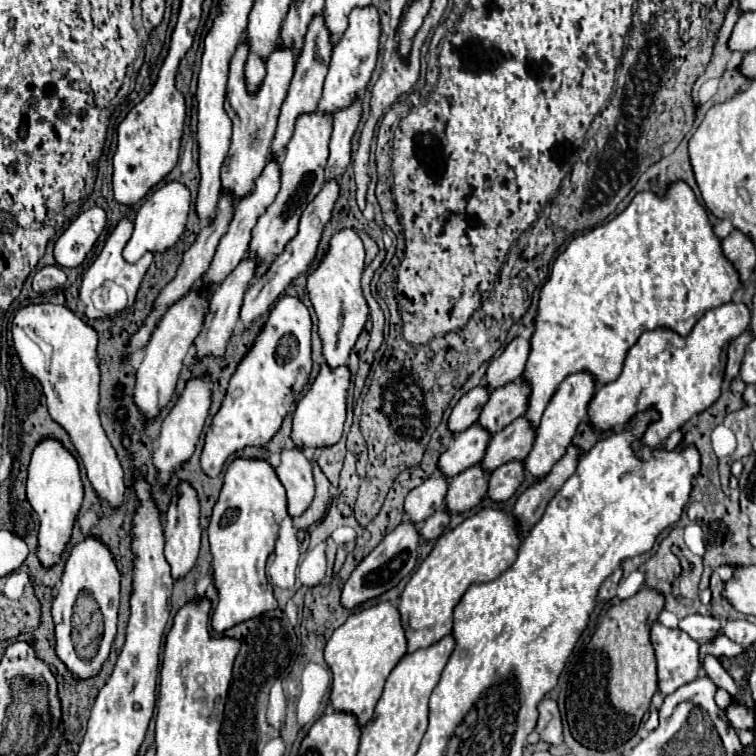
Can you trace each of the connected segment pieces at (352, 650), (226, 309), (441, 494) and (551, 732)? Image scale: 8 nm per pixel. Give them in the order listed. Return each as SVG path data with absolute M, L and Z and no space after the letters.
M382 601L374 607L352 613L328 639L324 659L334 673L330 705L336 711L354 713L360 725L372 719L374 707L382 695L384 681L394 669L394 665L406 653L406 635L400 621L398 605L392 601Z
M244 259L240 261L240 265L214 289L212 297L208 299L208 313L204 315L204 325L202 331L198 333L198 337L194 339L196 345L196 359L204 359L204 357L222 357L226 351L226 345L232 337L232 331L238 323L238 313L240 313L240 305L242 305L242 297L248 289L248 281L252 281L252 261Z
M432 475L422 485L418 485L408 493L404 509L414 523L422 523L432 513L444 507L446 493L448 493L448 477Z
M542 699L538 705L538 725L536 731L542 741L550 745L560 745L562 743L562 719L558 711L558 703L554 699Z

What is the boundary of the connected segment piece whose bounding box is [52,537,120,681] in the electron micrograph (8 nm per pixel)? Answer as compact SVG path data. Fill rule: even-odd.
M88 537L84 541L80 541L78 545L72 547L72 553L66 561L64 567L64 575L62 575L62 585L58 585L58 595L54 597L52 603L52 619L54 619L54 629L56 629L56 655L58 659L66 665L66 669L70 671L70 675L80 681L80 679L90 679L96 677L102 669L102 663L108 659L110 649L112 649L112 641L116 637L116 617L118 617L118 599L120 599L120 573L116 569L116 563L112 559L112 553L106 545L102 545L98 539ZM80 591L90 591L92 597L96 599L102 615L104 615L104 637L100 641L100 651L96 653L94 659L84 661L76 655L74 645L72 645L72 607L80 595Z

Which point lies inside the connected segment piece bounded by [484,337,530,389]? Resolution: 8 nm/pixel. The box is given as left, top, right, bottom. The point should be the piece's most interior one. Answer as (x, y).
(509, 366)

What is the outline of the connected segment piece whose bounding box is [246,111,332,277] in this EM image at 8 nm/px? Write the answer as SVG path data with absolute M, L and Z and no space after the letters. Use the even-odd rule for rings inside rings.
M318 111L308 117L298 117L294 135L286 147L286 155L280 165L280 193L274 199L274 203L268 207L268 211L258 219L256 227L252 229L252 241L246 251L246 257L256 261L254 277L262 277L276 261L276 257L284 251L286 243L298 233L300 215L322 189L330 133L332 133L332 117L324 117Z

